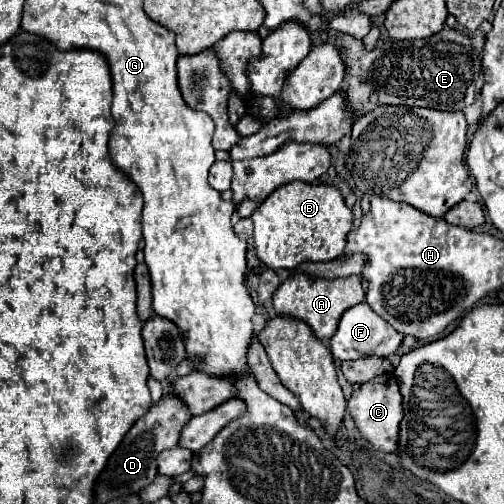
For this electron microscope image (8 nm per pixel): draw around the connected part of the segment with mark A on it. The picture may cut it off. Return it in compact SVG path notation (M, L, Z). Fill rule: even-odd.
M292 274L274 292L272 306L274 306L274 312L280 316L298 318L298 320L306 322L312 328L316 338L330 340L338 328L338 322L340 322L340 316L344 314L344 310L360 304L362 300L364 300L364 290L360 284L360 276L324 280L324 278L314 278L308 274Z

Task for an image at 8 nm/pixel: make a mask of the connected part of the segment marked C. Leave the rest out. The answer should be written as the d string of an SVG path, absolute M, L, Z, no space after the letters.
M392 374L376 376L364 382L358 390L354 390L348 400L348 412L354 418L354 424L364 440L368 440L378 450L394 452L398 440L398 424L402 420L402 396L398 390L398 382Z

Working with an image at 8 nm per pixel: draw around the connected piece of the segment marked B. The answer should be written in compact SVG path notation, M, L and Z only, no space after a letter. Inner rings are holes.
M294 180L274 190L254 212L256 256L272 270L296 268L300 262L330 262L342 256L346 234L352 228L352 212L336 186L306 184Z

